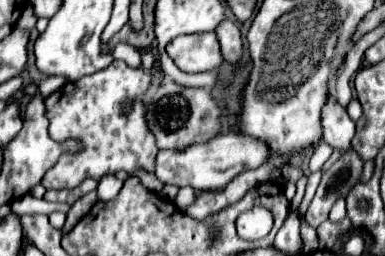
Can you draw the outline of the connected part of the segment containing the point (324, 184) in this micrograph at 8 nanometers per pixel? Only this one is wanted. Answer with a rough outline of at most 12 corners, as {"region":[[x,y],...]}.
{"region":[[349,150],[321,178],[305,214],[327,220],[333,202],[359,182],[363,162]]}

